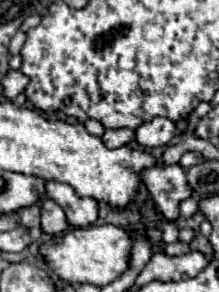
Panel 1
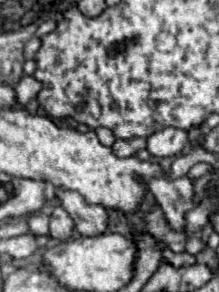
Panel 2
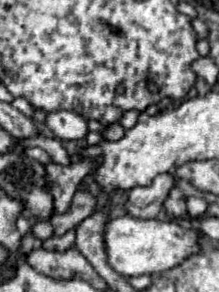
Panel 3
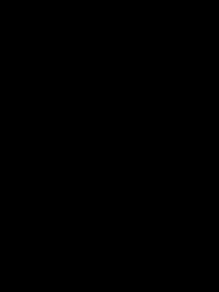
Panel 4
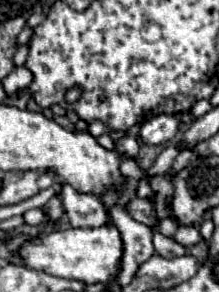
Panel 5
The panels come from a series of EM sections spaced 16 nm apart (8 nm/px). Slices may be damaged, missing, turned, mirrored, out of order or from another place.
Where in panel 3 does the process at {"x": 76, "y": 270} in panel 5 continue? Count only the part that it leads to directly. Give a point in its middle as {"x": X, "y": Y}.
{"x": 134, "y": 247}

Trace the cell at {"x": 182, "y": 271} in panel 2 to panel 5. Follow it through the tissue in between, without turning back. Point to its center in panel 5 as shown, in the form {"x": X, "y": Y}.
{"x": 159, "y": 273}

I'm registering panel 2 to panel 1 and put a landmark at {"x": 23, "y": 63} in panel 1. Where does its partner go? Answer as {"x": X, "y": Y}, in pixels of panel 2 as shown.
{"x": 36, "y": 70}

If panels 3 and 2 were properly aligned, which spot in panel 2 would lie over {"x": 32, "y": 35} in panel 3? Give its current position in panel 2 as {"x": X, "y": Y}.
{"x": 201, "y": 50}

